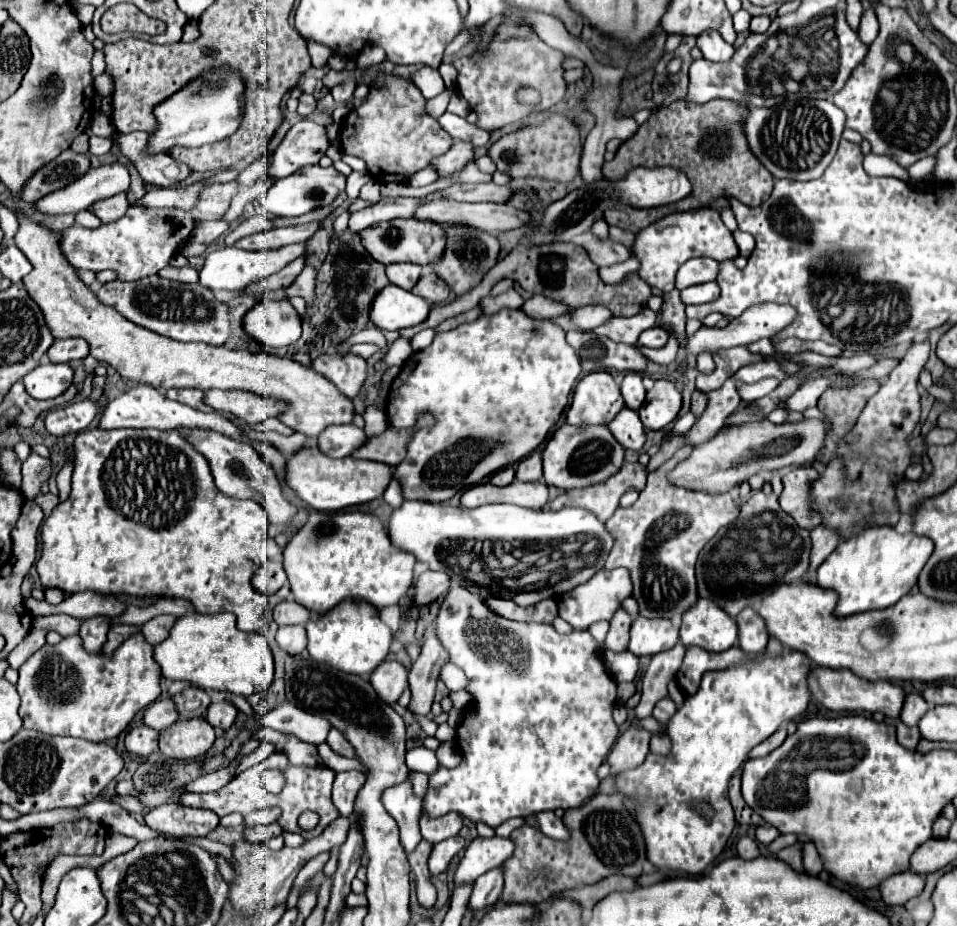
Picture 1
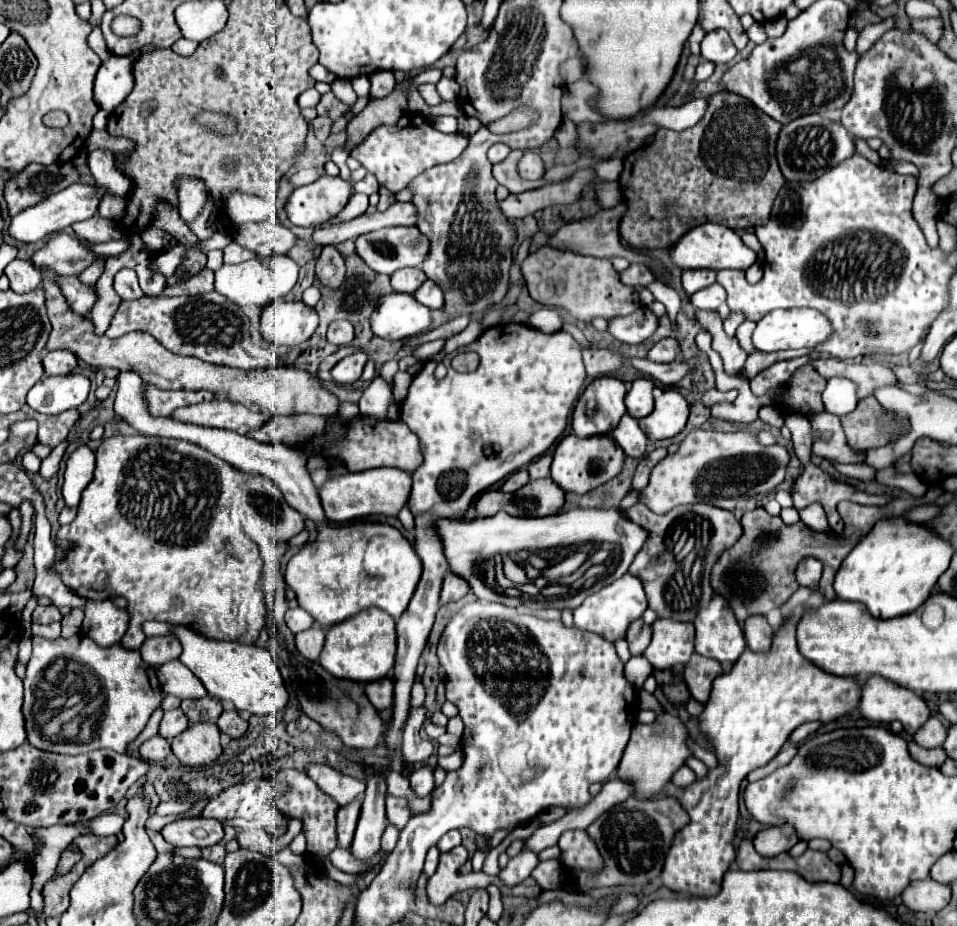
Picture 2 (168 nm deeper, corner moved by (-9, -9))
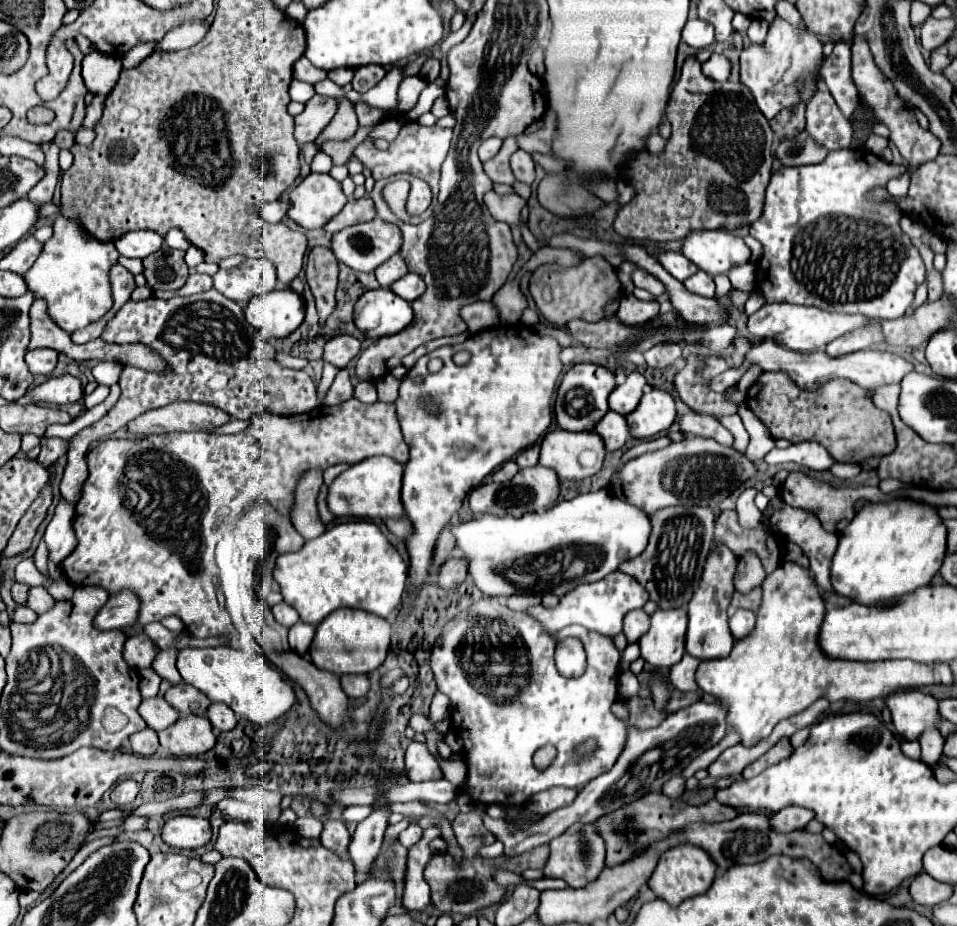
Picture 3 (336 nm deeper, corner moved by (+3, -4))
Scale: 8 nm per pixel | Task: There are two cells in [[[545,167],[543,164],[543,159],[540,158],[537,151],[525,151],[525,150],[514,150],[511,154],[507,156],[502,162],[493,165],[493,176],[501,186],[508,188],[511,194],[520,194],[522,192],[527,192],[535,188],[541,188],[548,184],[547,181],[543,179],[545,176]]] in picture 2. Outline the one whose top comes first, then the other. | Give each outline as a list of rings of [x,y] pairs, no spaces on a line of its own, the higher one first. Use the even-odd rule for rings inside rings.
[[[514,150],[502,162],[493,165],[493,176],[511,194],[520,194],[548,184],[544,179],[526,181],[518,174],[517,164],[525,150]]]
[[[525,151],[517,164],[518,174],[526,181],[538,181],[545,176],[543,159],[537,151]]]

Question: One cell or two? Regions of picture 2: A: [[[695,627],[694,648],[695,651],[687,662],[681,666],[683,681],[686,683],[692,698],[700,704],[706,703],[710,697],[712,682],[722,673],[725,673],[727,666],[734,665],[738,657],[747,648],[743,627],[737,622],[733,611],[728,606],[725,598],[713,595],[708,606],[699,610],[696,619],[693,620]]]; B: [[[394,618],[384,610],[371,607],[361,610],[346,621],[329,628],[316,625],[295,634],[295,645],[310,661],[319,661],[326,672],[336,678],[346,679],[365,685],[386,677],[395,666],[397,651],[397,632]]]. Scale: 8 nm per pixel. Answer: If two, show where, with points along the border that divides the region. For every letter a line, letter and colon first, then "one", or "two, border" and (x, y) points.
A: two, border (694, 651), (717, 659), (726, 666)
B: two, border (326, 630), (323, 646), (318, 656), (319, 660)

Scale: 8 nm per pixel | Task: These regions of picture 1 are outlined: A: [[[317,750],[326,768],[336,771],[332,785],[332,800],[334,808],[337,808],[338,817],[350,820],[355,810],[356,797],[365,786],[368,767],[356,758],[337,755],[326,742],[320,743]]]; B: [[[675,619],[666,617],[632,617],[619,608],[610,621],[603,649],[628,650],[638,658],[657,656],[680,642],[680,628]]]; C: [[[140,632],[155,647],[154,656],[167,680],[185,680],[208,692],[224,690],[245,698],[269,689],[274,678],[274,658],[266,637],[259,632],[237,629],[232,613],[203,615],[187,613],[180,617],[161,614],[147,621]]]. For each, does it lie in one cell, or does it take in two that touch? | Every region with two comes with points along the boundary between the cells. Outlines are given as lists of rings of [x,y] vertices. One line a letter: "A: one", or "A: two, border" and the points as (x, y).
A: two, border (336, 773), (354, 769), (365, 774)
B: two, border (634, 617), (629, 629), (628, 649)
C: two, border (176, 617), (172, 622), (169, 634), (155, 647)

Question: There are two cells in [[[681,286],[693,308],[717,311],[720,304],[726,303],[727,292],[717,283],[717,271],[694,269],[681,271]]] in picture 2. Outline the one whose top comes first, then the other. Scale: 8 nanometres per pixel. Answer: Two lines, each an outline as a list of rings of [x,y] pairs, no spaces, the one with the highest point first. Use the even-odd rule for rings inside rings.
[[[694,269],[681,271],[681,286],[687,297],[698,293],[699,290],[706,289],[717,283],[717,271],[710,269]]]
[[[715,283],[713,286],[708,286],[706,289],[699,290],[698,293],[689,296],[690,303],[697,310],[717,311],[720,304],[726,303],[726,290],[721,284]]]

